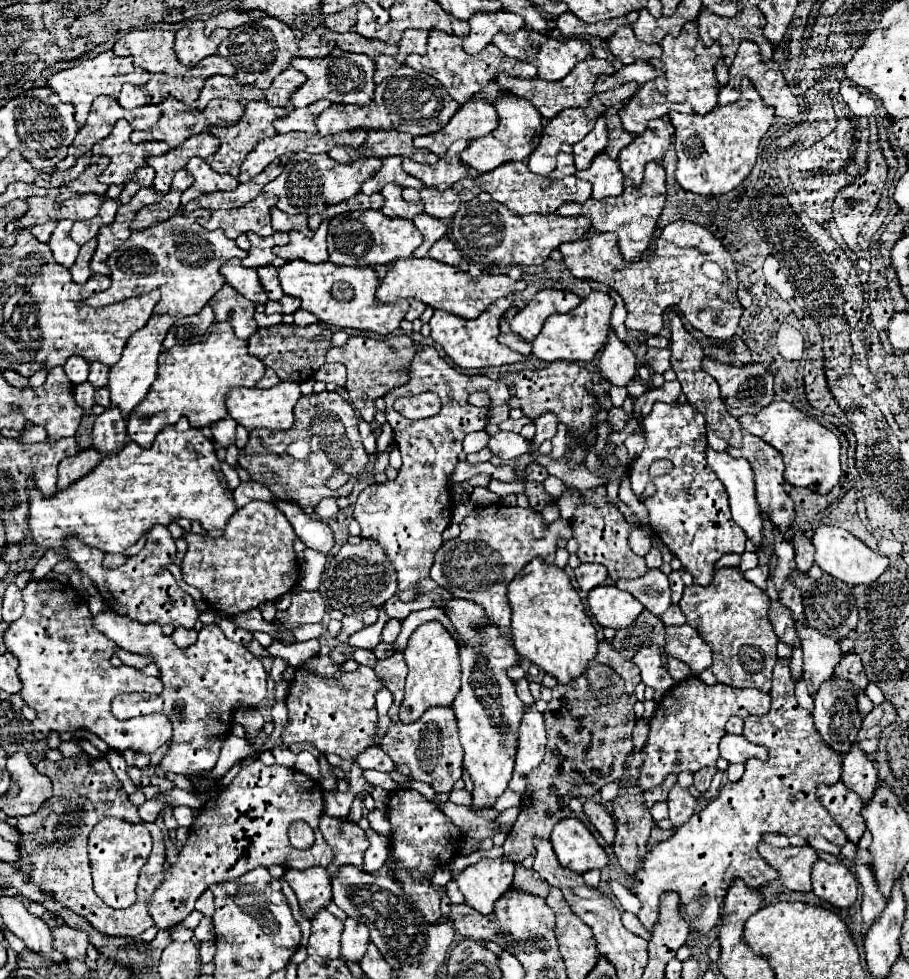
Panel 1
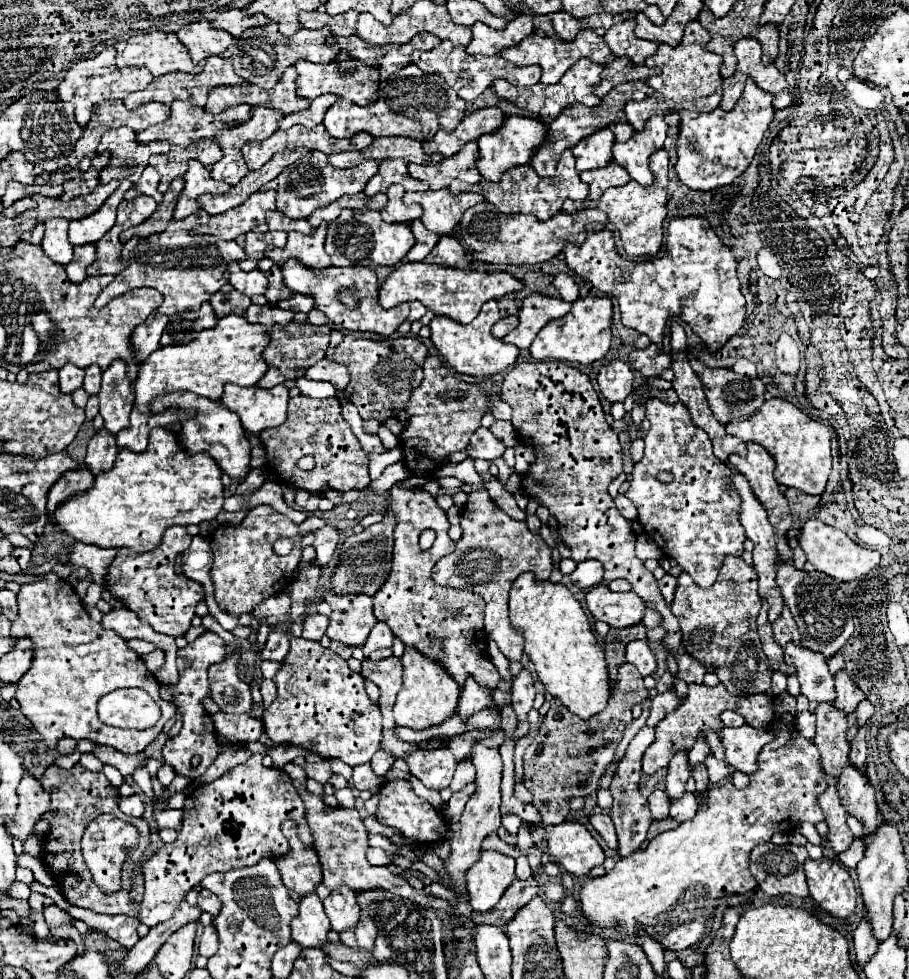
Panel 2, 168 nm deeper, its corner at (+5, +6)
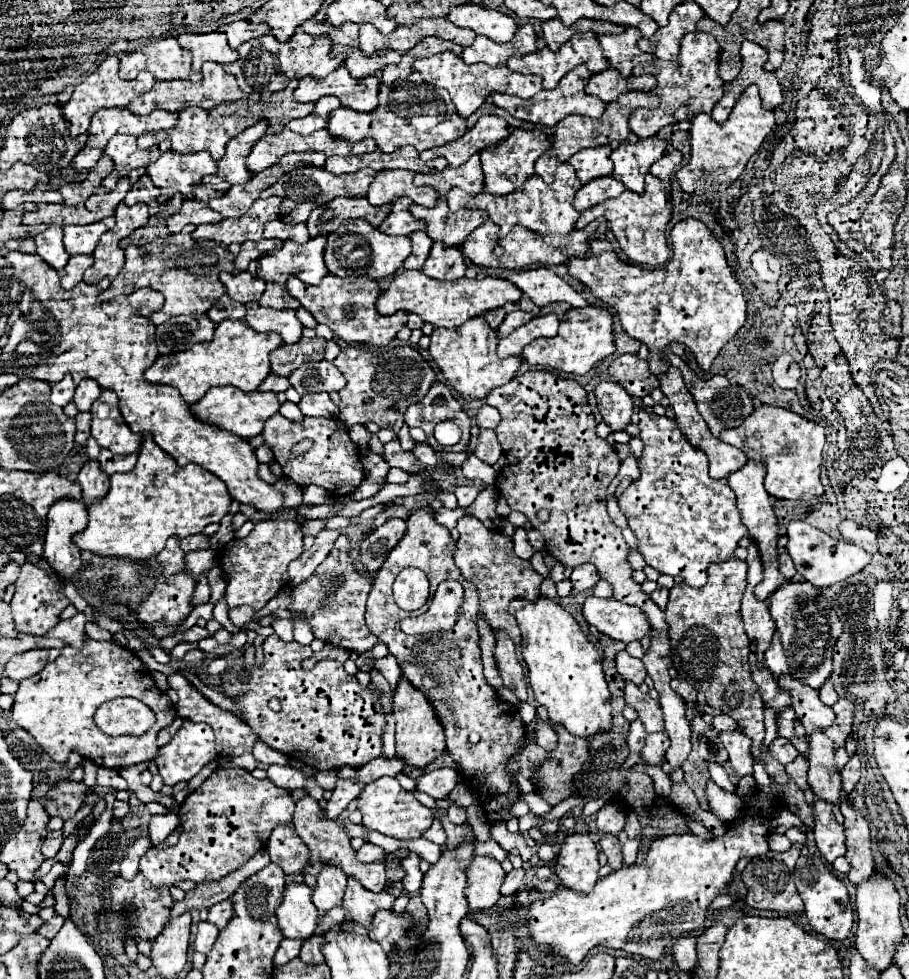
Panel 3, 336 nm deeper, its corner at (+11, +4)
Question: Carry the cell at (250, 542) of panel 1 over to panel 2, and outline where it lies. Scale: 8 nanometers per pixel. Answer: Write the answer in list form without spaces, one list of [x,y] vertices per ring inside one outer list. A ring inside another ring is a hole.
[[[256,506],[250,514],[236,526],[221,526],[211,534],[220,534],[220,540],[210,536],[209,542],[214,552],[214,566],[212,566],[212,580],[214,580],[214,596],[218,606],[232,614],[240,616],[250,612],[254,604],[280,594],[294,580],[294,572],[302,558],[302,536],[298,524],[292,522],[288,516],[280,514],[272,506]],[[278,538],[290,538],[294,542],[294,550],[288,556],[278,556],[272,550],[272,544]]]

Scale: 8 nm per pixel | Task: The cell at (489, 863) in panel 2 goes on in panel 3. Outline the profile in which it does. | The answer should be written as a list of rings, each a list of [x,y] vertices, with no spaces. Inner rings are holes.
[[[476,856],[466,872],[466,898],[470,910],[490,910],[496,906],[500,894],[500,886],[504,882],[506,872],[500,862],[490,856]]]

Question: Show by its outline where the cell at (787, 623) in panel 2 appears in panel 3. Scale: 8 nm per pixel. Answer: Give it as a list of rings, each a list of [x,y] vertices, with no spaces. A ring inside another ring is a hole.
[[[774,632],[774,638],[770,642],[770,648],[764,654],[764,664],[768,666],[768,670],[778,678],[780,674],[788,672],[788,664],[786,664],[786,654],[784,654],[784,646],[780,642],[780,632]]]

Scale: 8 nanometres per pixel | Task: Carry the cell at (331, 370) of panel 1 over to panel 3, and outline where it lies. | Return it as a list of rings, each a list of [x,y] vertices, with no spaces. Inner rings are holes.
[[[328,360],[308,362],[294,370],[288,380],[302,396],[310,392],[340,392],[346,386],[342,372]]]

